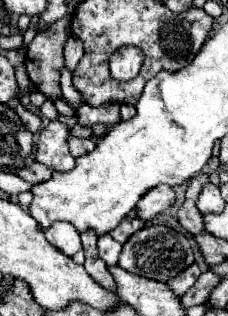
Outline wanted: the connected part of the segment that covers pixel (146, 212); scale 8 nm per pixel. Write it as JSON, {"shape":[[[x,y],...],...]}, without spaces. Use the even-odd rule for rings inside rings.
{"shape":[[[160,184],[160,186],[152,188],[152,192],[146,192],[140,198],[140,204],[136,206],[136,214],[142,220],[152,220],[156,214],[164,212],[174,202],[176,202],[176,192],[172,188],[168,188],[166,184]]]}

